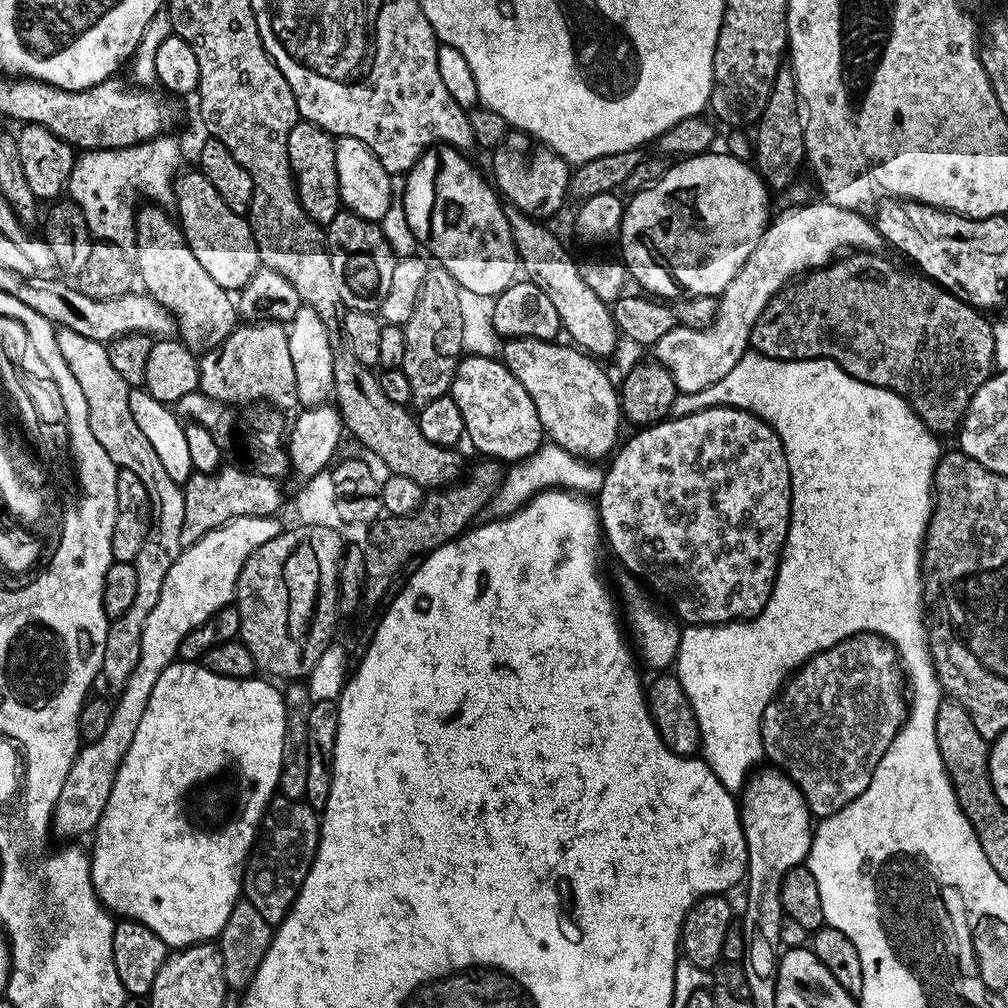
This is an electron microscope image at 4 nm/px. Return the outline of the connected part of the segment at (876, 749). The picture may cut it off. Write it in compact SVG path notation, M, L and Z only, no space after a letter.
M862 632L849 636L848 639L834 645L832 648L817 652L812 659L807 660L804 665L792 673L790 679L780 689L776 699L768 703L762 714L760 719L760 740L764 743L764 756L767 759L772 759L773 762L771 763L800 788L813 817L823 818L842 810L842 806L854 802L854 798L858 798L858 794L862 794L862 790L866 790L870 786L870 778L874 774L878 762L882 762L882 754L886 754L886 750L890 750L890 742L894 742L898 730L904 724L905 715L906 692L902 687L902 669L896 649L887 640L883 640L881 636L875 636L873 632Z

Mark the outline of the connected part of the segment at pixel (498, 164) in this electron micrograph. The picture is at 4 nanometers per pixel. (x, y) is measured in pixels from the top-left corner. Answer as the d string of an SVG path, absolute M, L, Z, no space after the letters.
M509 131L499 146L491 149L492 176L499 195L511 207L533 220L547 221L564 204L569 197L570 165L552 149L541 144L539 140L526 132Z

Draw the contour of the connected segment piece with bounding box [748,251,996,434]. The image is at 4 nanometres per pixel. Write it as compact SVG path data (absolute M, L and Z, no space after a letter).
M853 252L841 255L825 268L813 268L811 272L795 279L791 284L777 294L775 298L762 310L758 322L754 322L754 330L750 334L748 343L751 351L760 352L772 360L833 360L846 374L858 378L864 384L888 388L896 392L914 410L916 417L928 427L929 432L941 434L940 432L955 433L960 428L964 414L967 412L974 394L987 382L989 376L993 375L996 359L994 358L994 330L993 321L987 320L985 313L979 308L973 308L966 301L960 300L952 292L941 288L932 279L928 279L919 271L907 272L899 268L892 260L887 260L880 252Z

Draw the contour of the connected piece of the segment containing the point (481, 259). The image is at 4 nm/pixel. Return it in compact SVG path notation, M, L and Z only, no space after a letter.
M451 146L427 148L412 167L410 176L416 180L409 182L402 203L409 214L432 212L428 216L431 259L449 272L465 293L495 298L517 279L516 247L497 189L486 176L484 181L483 174L464 156L461 149Z

